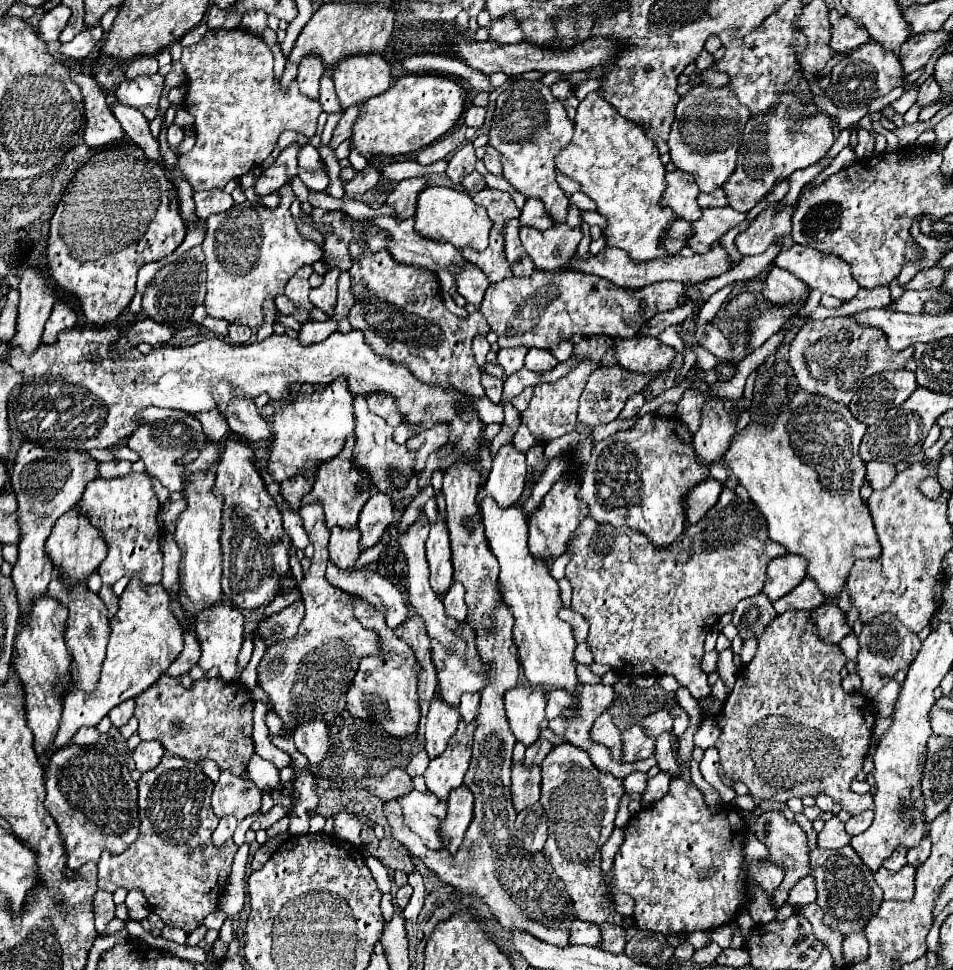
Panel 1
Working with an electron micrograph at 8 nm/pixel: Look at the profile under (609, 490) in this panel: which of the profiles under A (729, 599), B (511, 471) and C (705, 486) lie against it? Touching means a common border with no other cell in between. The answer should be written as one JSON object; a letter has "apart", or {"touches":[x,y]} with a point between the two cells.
{"A":{"touches":[638,531]},"B":"apart","C":{"touches":[684,494]}}

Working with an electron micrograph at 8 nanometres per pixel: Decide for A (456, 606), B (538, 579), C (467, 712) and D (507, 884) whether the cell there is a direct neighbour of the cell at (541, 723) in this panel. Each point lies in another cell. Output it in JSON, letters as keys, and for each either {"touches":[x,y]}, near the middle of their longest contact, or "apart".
{"A":"apart","B":{"touches":[539,686]},"C":"apart","D":{"touches":[506,714]}}

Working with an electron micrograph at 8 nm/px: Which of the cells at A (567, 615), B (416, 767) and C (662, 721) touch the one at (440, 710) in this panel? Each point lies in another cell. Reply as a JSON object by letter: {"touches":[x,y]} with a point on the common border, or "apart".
{"A":"apart","B":{"touches":[426,752]},"C":"apart"}

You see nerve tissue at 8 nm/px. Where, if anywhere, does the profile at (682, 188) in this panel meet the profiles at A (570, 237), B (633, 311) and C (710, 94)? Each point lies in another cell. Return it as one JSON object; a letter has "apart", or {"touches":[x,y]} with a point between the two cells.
{"A":"apart","B":"apart","C":{"touches":[692,177]}}

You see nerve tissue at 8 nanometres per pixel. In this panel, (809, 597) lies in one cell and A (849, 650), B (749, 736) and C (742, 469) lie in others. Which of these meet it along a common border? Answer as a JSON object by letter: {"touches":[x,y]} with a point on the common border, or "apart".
{"A":"apart","B":{"touches":[794,608]},"C":{"touches":[817,587]}}

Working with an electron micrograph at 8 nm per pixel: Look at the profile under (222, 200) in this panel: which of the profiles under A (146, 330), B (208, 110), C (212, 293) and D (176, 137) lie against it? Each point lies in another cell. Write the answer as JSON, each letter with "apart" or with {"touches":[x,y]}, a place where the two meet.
{"A":"apart","B":{"touches":[208,189]},"C":{"touches":[220,212]},"D":"apart"}

